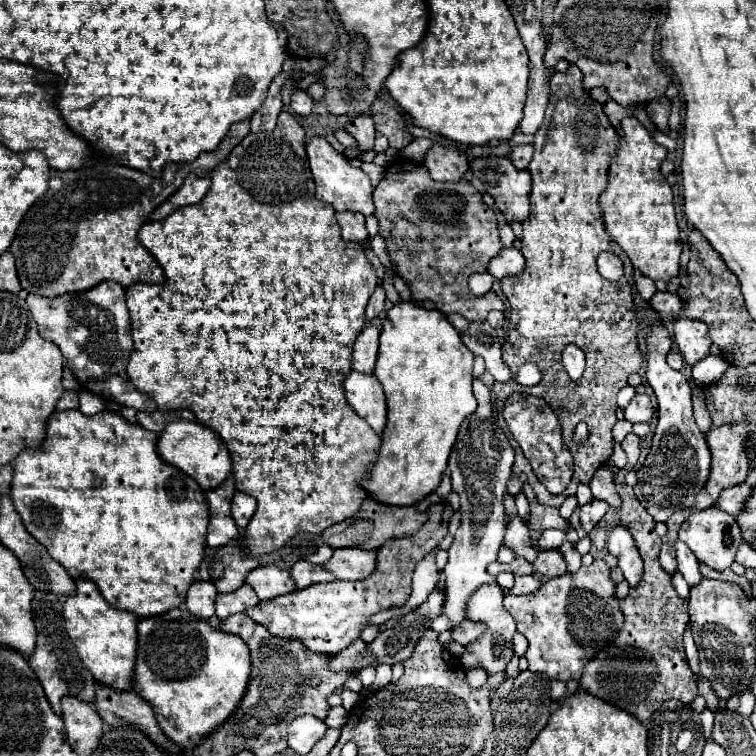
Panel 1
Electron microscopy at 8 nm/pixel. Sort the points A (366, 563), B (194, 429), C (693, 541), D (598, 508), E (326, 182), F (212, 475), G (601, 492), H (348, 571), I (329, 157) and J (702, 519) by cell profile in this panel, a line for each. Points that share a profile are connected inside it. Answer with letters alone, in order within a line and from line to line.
A H
B F
C J
D
E I
G

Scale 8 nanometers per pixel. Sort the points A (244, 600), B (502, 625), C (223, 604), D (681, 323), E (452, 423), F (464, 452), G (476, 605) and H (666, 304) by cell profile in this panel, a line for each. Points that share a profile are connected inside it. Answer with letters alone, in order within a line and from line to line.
A C
B G
D
E
F
H

